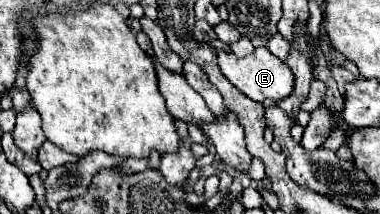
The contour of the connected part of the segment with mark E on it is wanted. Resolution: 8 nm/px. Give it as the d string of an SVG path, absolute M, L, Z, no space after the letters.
M259 47L255 49L251 55L239 59L239 57L229 57L229 53L225 51L217 51L219 57L219 69L221 73L229 79L231 85L235 85L243 95L247 95L253 101L263 101L263 99L285 99L287 95L291 95L293 87L295 87L295 77L293 71L287 67L285 61L275 59L275 55L271 55L271 51L267 51L267 47Z

